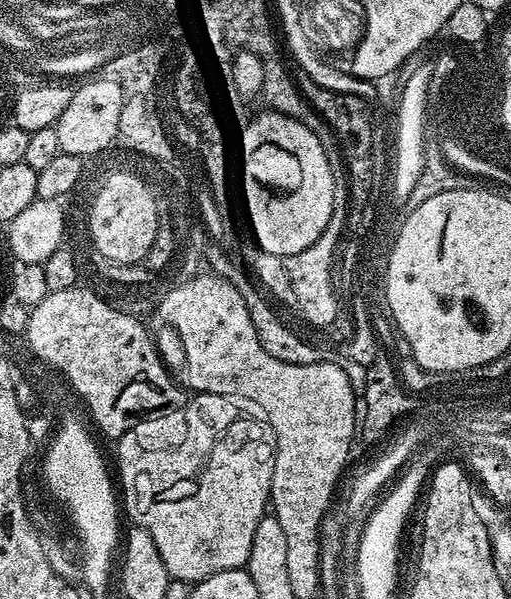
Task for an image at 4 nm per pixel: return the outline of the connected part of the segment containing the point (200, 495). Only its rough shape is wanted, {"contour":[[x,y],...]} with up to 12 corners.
{"contour":[[201,393],[118,438],[168,578],[246,566],[275,432]]}

